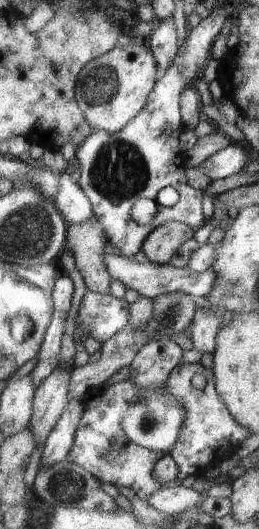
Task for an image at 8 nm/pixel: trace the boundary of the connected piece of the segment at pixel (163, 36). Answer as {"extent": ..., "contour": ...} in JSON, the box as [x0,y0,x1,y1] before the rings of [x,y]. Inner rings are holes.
{"extent":[147,16,178,78],"contour":[[[173,16],[161,20],[158,28],[152,30],[147,39],[150,50],[154,52],[160,68],[160,78],[166,75],[168,68],[172,66],[174,58],[178,56],[178,30],[174,26]]]}

